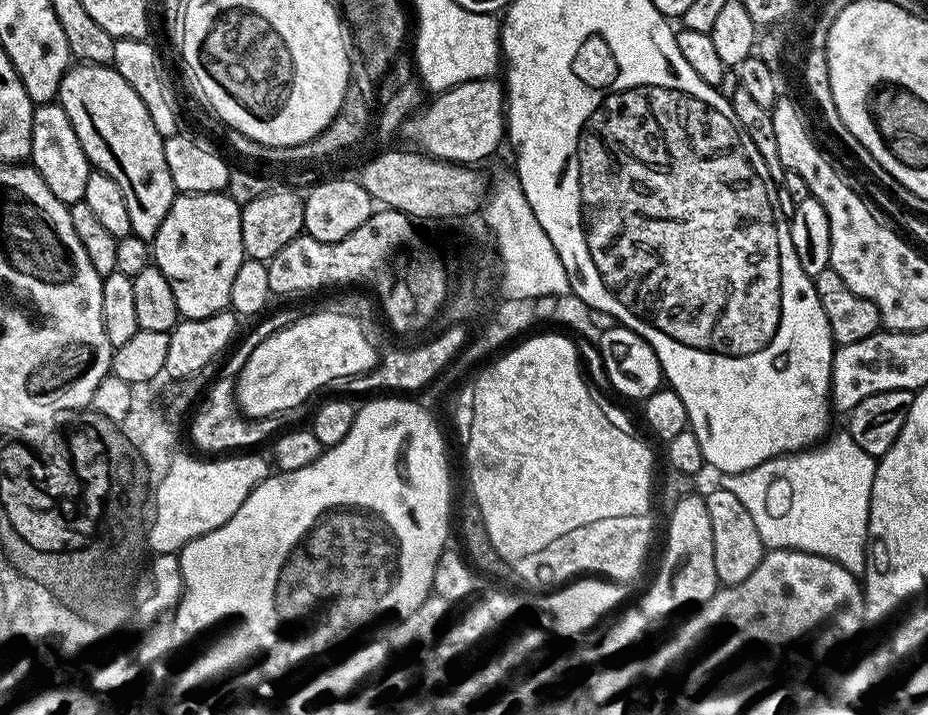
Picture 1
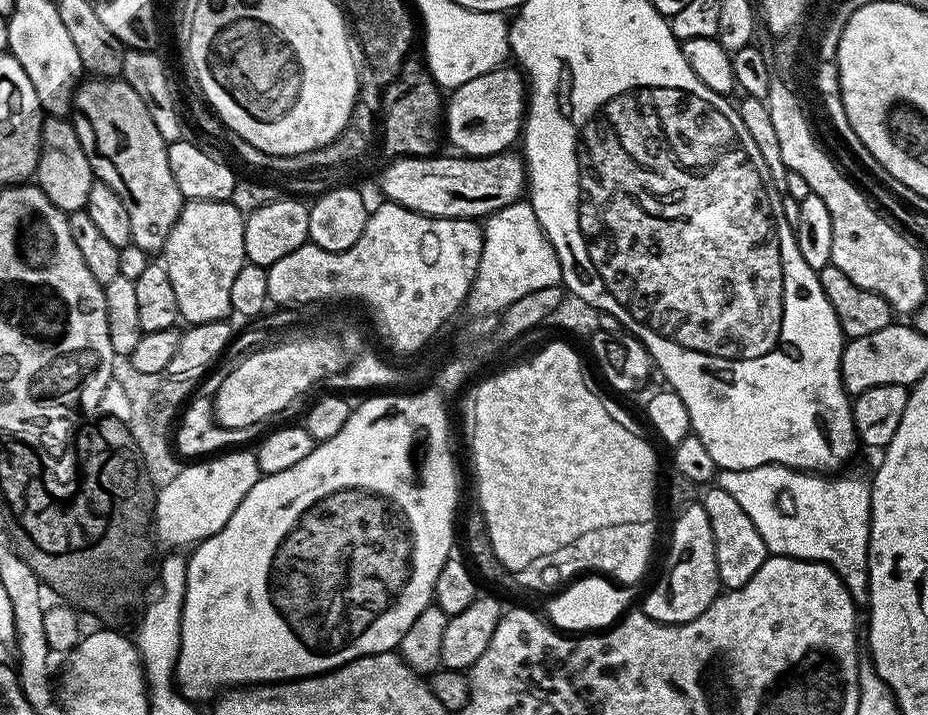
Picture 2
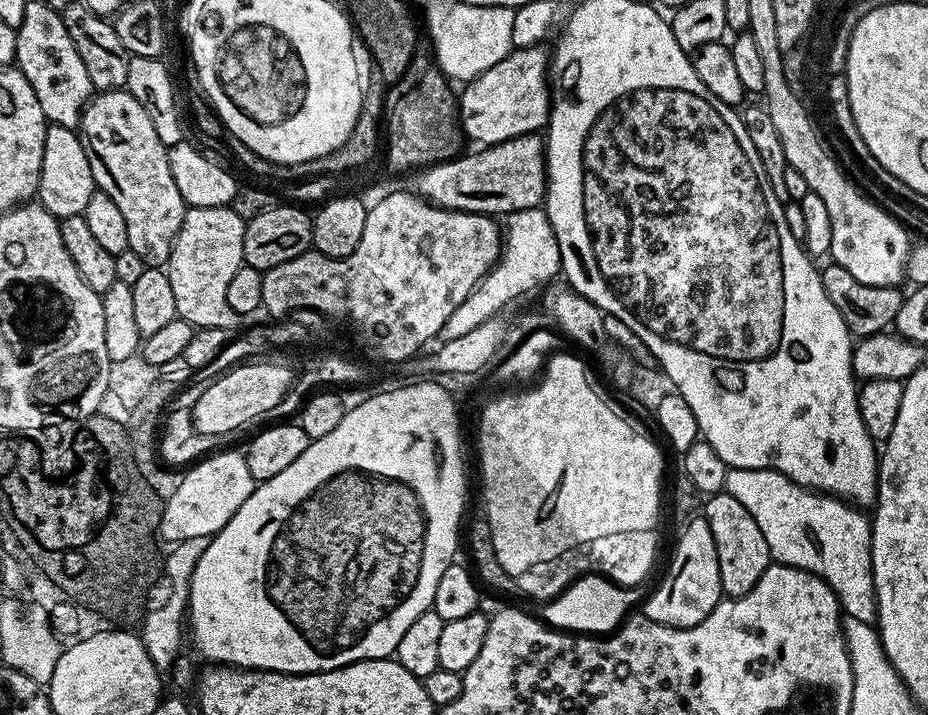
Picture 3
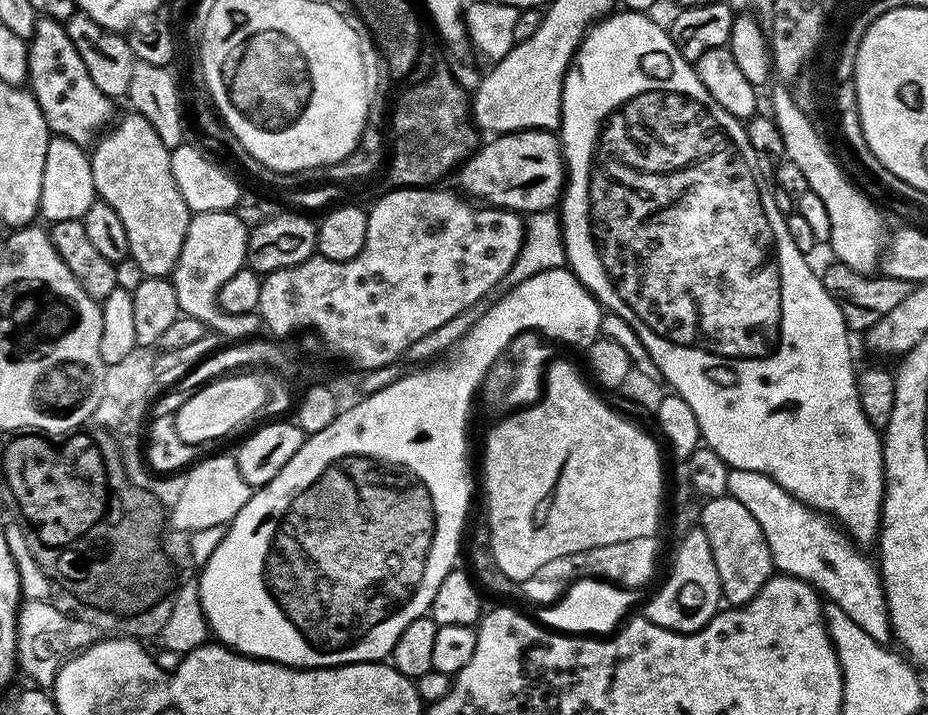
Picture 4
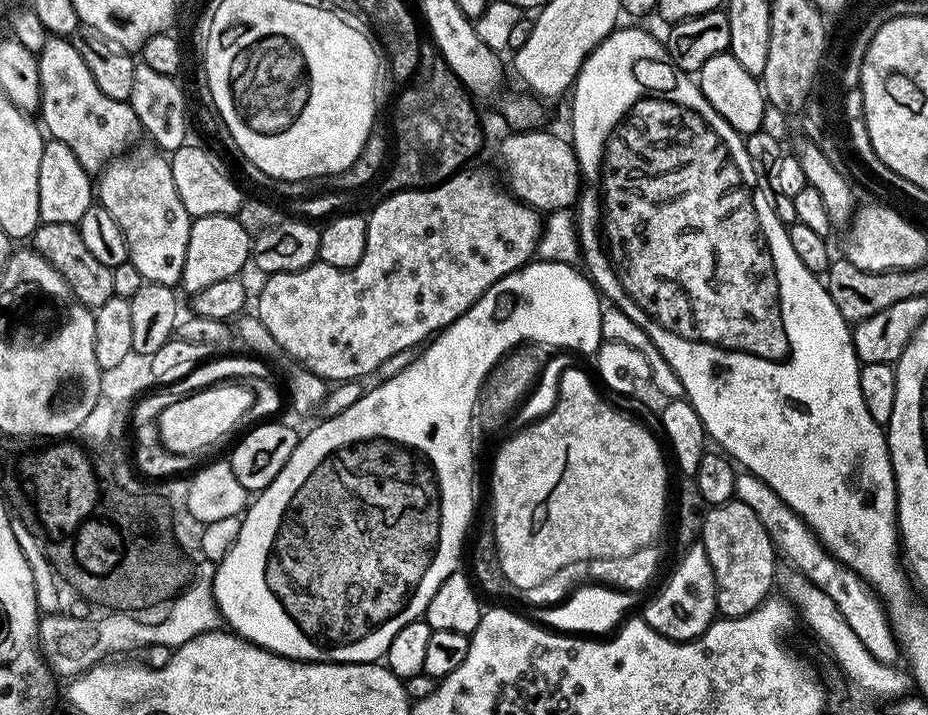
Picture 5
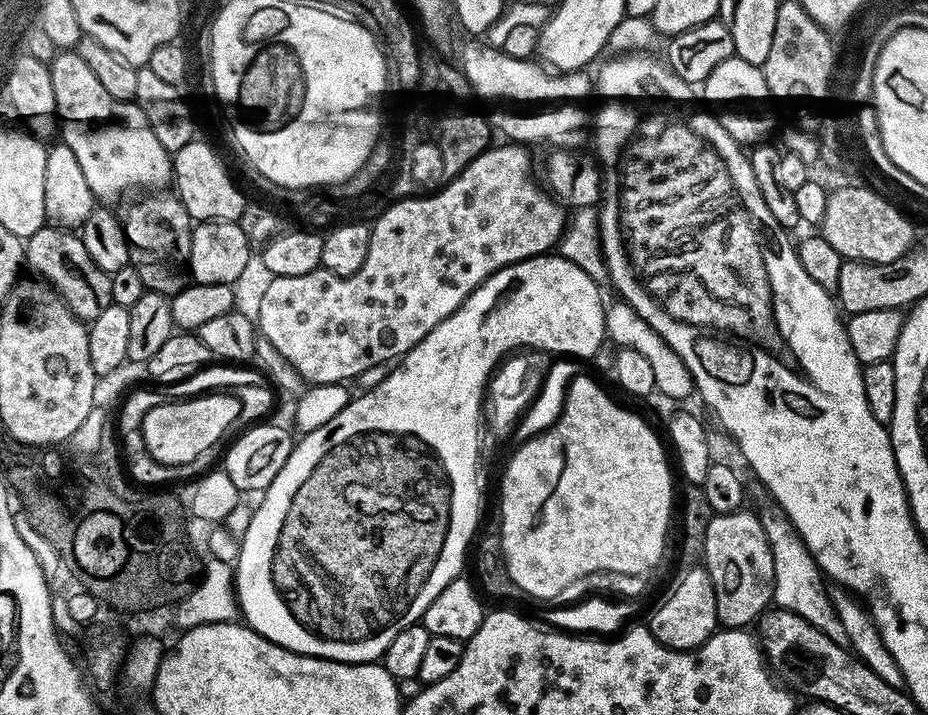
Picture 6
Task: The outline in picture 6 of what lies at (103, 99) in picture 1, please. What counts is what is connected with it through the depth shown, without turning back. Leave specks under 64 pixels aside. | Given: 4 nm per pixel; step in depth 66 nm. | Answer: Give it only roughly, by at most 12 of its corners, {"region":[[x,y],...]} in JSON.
{"region":[[152,190],[122,212],[130,263],[171,298],[190,280],[194,221]]}

